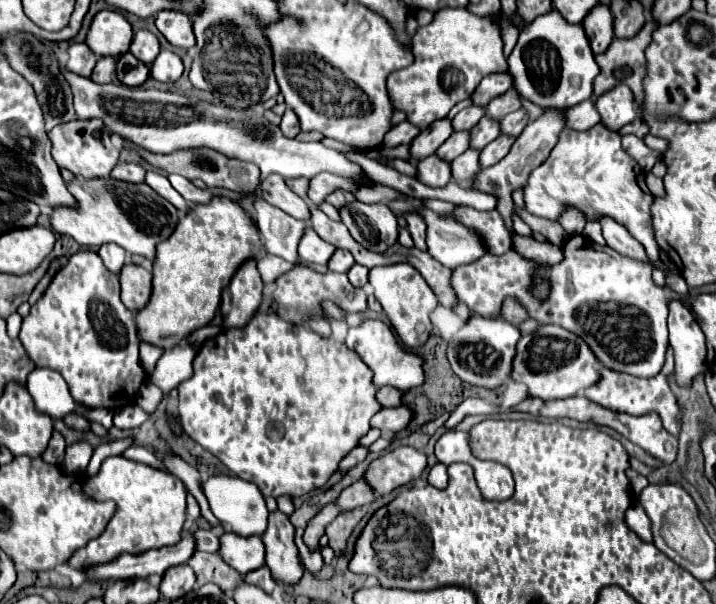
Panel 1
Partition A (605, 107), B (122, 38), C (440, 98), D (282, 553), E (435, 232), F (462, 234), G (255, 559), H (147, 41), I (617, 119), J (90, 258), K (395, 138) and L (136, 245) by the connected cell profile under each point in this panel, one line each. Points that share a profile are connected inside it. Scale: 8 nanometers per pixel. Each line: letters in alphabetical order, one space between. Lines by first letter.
A I
B
C
D
E F
G
H
J
K
L

